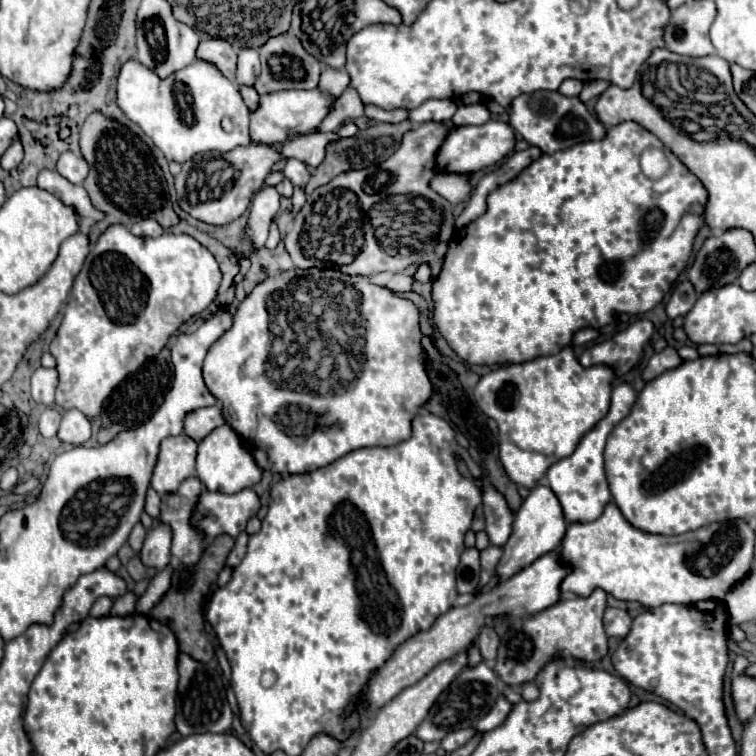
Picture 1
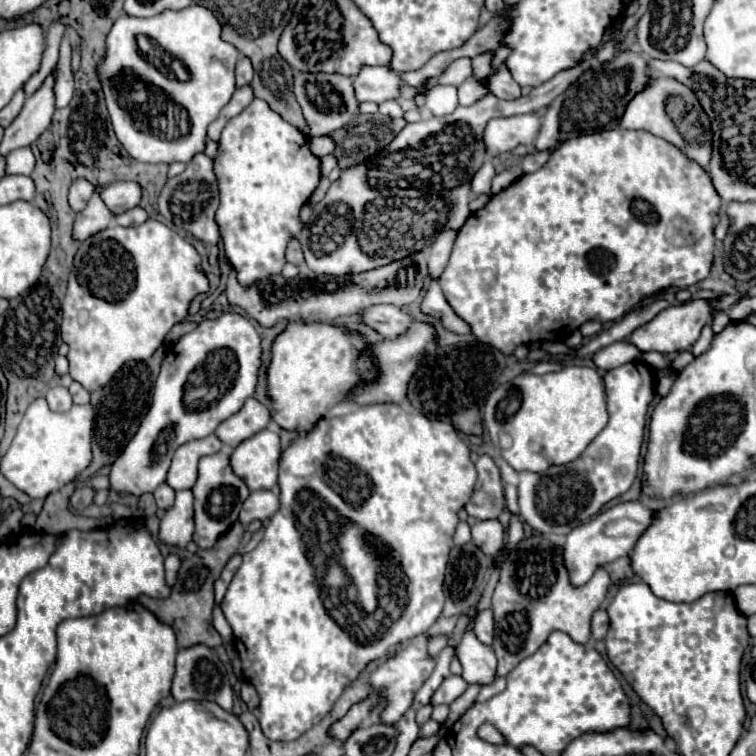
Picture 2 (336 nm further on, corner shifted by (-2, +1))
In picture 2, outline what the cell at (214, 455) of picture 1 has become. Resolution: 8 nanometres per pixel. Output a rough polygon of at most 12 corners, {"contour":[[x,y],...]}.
{"contour":[[263,429],[241,441],[231,469],[249,489],[277,485],[279,435]]}

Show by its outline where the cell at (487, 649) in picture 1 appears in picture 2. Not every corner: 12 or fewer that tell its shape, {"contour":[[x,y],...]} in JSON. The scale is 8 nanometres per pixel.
{"contour":[[487,609],[475,621],[481,643],[493,643],[493,613]]}

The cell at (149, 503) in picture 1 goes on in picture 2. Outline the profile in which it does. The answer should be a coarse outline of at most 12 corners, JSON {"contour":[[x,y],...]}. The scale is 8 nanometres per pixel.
{"contour":[[167,483],[153,491],[159,509],[169,509],[175,491]]}

